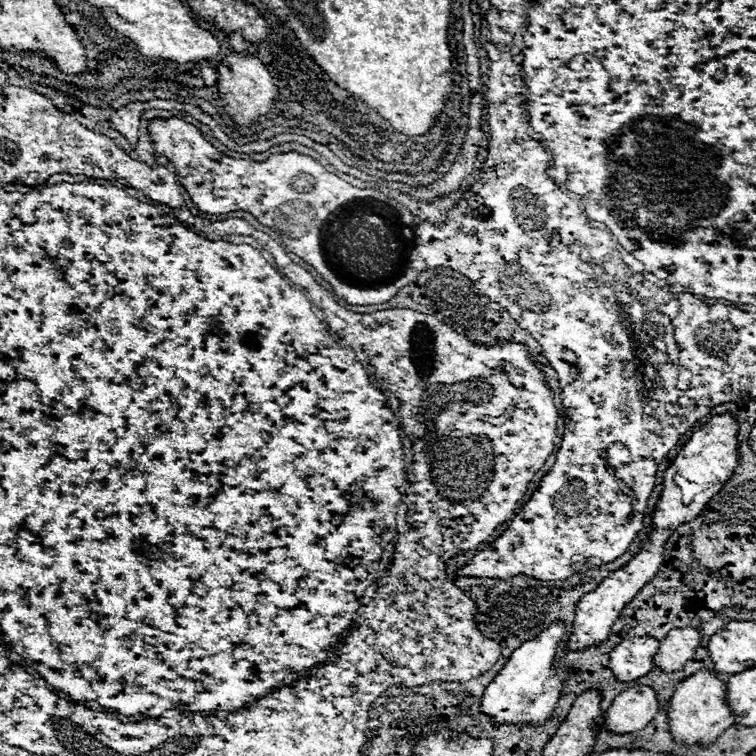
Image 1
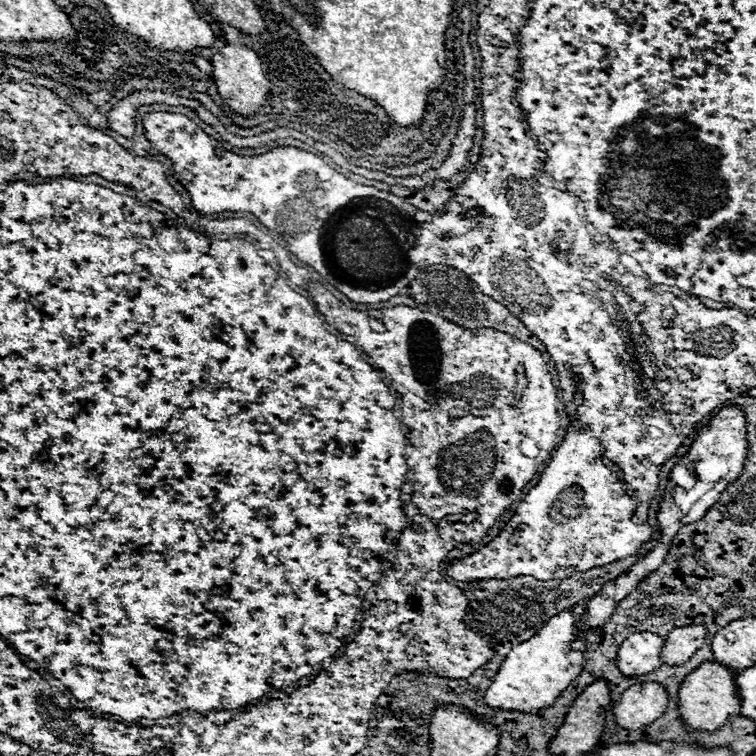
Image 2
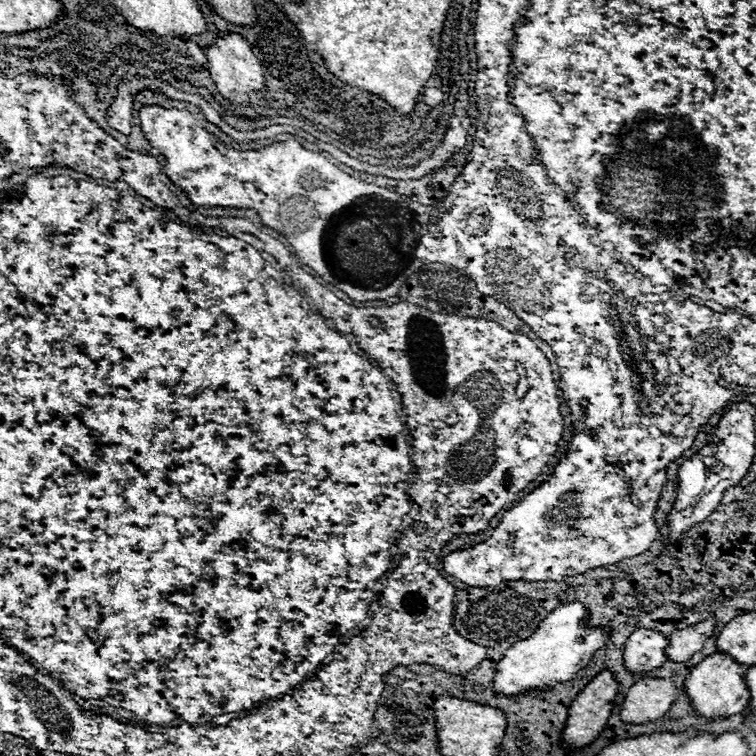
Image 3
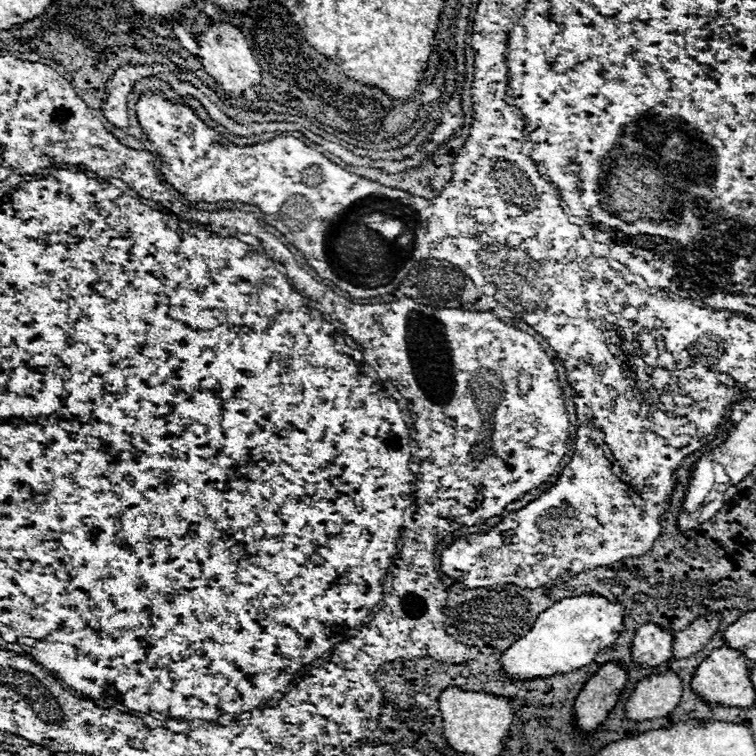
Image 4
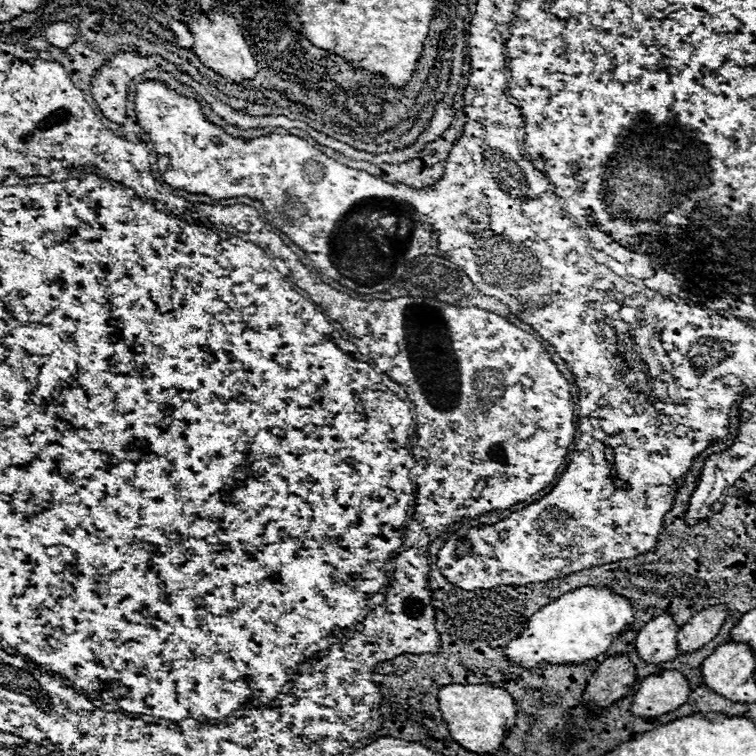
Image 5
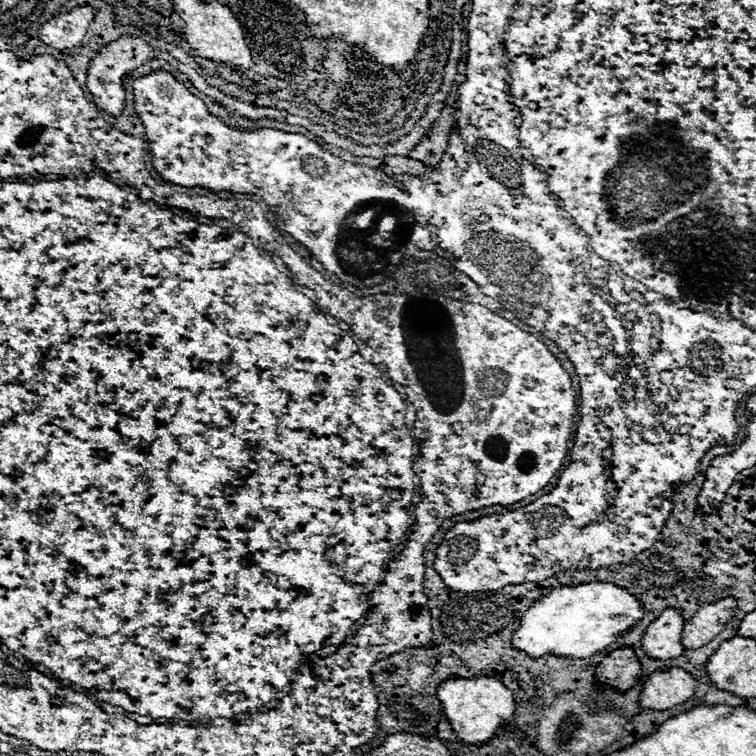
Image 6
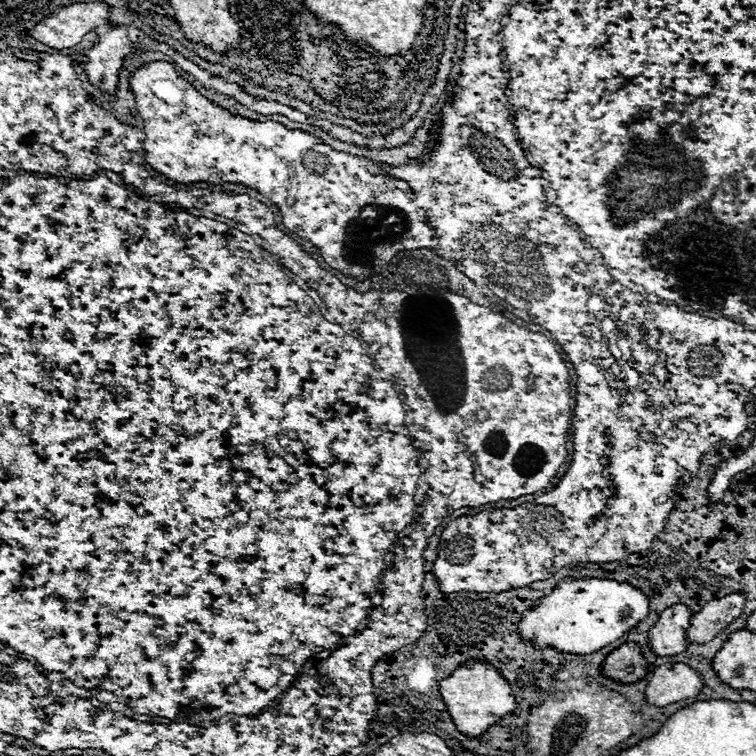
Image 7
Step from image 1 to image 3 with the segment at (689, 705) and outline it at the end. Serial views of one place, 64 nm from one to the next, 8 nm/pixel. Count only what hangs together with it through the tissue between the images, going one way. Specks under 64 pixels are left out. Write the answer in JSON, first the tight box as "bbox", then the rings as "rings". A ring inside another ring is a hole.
{"bbox":[684,652,750,718],"rings":[[[714,652],[712,656],[704,658],[696,668],[692,668],[688,680],[684,682],[692,706],[706,718],[718,718],[724,714],[732,716],[736,712],[744,712],[750,704],[750,692],[744,680],[744,670],[746,666],[738,664],[732,656],[724,652]]]}

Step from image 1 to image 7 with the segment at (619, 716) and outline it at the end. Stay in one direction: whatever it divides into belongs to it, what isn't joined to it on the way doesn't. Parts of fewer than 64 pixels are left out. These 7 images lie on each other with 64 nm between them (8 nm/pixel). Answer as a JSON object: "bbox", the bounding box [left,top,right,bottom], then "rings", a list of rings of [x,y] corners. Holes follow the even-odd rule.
{"bbox":[646,664,704,706],"rings":[[[662,664],[654,670],[648,686],[646,700],[654,706],[668,706],[696,696],[704,688],[704,678],[688,664]]]}

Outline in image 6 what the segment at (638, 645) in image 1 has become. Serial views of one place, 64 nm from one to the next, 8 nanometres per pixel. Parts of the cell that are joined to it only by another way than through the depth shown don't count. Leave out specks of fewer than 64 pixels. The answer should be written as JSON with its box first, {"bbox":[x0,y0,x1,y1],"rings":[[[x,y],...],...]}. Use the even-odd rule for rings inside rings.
{"bbox":[642,608,686,660],"rings":[[[668,608],[662,612],[660,618],[654,620],[654,624],[648,626],[642,638],[642,648],[650,658],[666,660],[676,658],[684,652],[680,634],[686,620],[682,618],[682,612],[678,608]]]}

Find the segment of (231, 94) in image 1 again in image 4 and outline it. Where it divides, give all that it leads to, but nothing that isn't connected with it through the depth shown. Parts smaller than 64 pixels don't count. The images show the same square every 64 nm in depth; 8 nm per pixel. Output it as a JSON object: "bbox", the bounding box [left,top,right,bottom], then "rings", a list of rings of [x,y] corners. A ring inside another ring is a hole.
{"bbox":[196,22,262,94],"rings":[[[212,22],[206,30],[202,30],[196,38],[198,48],[200,48],[200,62],[204,66],[204,70],[218,82],[222,84],[224,92],[232,92],[232,94],[242,94],[246,88],[260,84],[262,74],[260,74],[260,66],[256,64],[256,58],[252,56],[252,50],[244,38],[244,34],[228,24],[228,22]]]}

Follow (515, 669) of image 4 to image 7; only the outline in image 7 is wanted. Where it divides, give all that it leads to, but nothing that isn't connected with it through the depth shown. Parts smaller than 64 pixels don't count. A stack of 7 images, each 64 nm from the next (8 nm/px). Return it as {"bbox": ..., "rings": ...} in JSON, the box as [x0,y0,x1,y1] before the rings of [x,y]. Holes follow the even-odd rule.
{"bbox":[520,578,650,654],"rings":[[[578,578],[564,580],[546,596],[532,612],[524,614],[520,632],[526,640],[534,640],[536,646],[554,646],[560,652],[592,654],[616,638],[630,632],[650,612],[650,602],[644,592],[628,582],[602,580],[602,578]]]}

